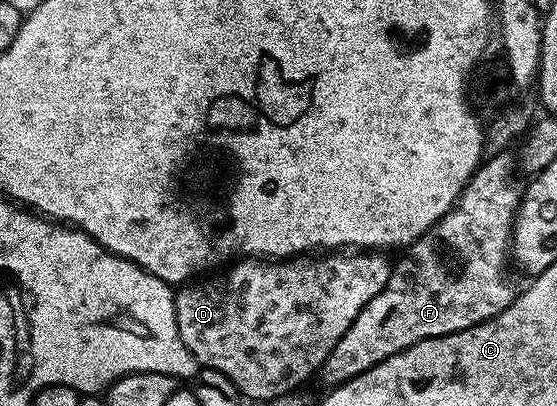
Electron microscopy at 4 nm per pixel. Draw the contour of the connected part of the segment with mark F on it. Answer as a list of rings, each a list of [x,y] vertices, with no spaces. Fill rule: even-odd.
[[[508,152],[489,157],[474,171],[452,210],[446,212],[442,220],[438,220],[417,242],[403,251],[404,259],[393,265],[390,280],[386,280],[382,292],[378,292],[378,296],[374,296],[374,300],[370,300],[370,304],[358,312],[354,324],[350,324],[342,340],[334,344],[328,359],[318,371],[318,378],[325,382],[325,387],[335,388],[354,376],[365,374],[382,360],[410,348],[415,342],[462,332],[497,318],[512,303],[518,290],[512,287],[508,262],[510,266],[512,225],[522,197],[522,182],[516,179],[516,174],[517,159]]]

